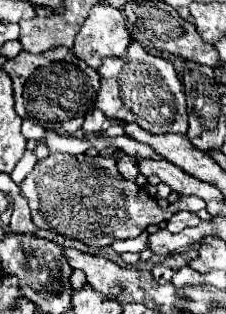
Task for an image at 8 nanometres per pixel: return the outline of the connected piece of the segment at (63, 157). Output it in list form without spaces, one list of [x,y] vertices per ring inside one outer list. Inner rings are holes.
[[[50,154],[48,158],[36,162],[34,170],[26,176],[20,188],[30,202],[32,220],[38,228],[58,232],[66,238],[80,240],[94,248],[110,246],[116,240],[136,238],[146,230],[148,224],[166,222],[178,210],[198,212],[206,208],[202,198],[180,196],[174,204],[162,210],[144,188],[138,188],[136,182],[120,176],[116,168],[116,154],[96,158],[90,158],[86,154]],[[98,238],[100,244],[104,240],[104,246],[98,246]]]

